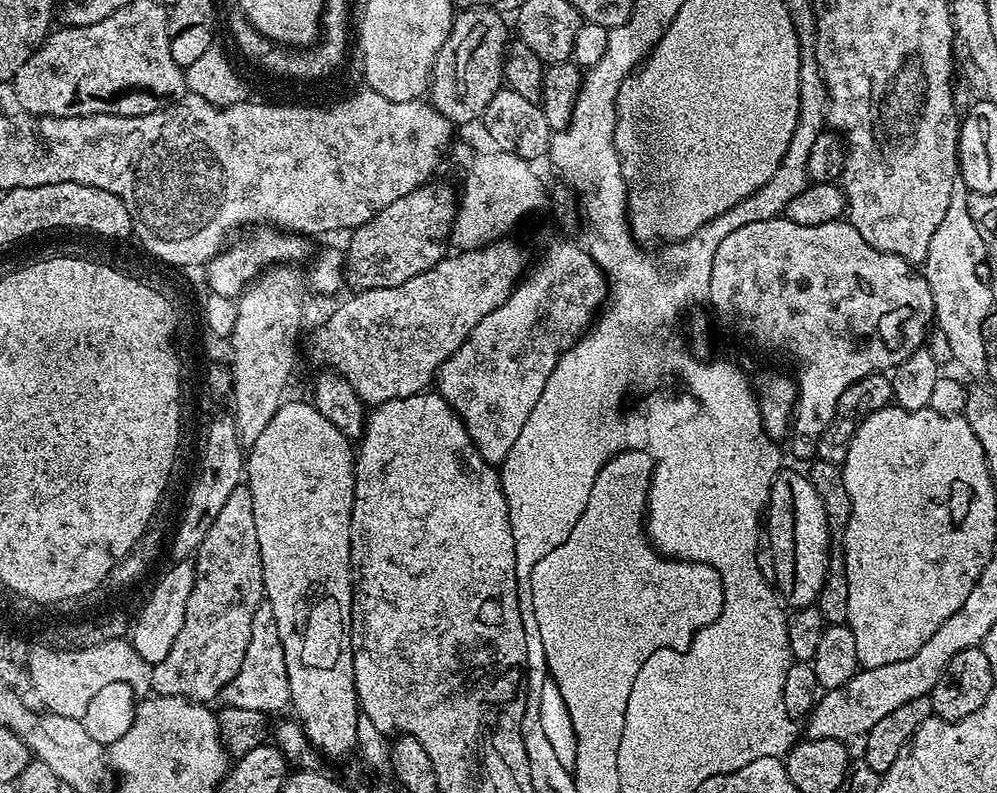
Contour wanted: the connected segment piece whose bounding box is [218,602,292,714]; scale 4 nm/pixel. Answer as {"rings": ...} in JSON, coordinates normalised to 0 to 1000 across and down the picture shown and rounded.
{"rings":[[[268,759],[259,764],[251,794],[251,815],[247,815],[247,830],[239,850],[224,868],[219,883],[225,893],[259,895],[266,900],[281,898],[290,892],[293,876],[287,850],[287,825],[283,820],[283,805],[279,805],[279,784],[275,784],[275,769]]]}

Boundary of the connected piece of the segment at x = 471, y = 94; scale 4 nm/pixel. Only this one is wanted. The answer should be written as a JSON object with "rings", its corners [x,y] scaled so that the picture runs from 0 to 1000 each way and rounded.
{"rings":[[[466,9],[464,14],[456,16],[451,43],[439,63],[428,115],[441,148],[455,159],[478,155],[484,148],[491,124],[506,106],[506,73],[512,54],[510,35],[498,11]]]}

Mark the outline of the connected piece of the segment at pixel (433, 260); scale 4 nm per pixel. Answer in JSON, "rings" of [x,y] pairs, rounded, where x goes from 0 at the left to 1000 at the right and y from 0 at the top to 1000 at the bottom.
{"rings":[[[430,230],[411,245],[391,255],[387,265],[375,270],[363,285],[352,289],[349,318],[344,319],[345,352],[357,368],[403,361],[419,346],[431,340],[446,327],[445,311],[450,311],[453,281],[457,279],[459,247],[449,232]]]}

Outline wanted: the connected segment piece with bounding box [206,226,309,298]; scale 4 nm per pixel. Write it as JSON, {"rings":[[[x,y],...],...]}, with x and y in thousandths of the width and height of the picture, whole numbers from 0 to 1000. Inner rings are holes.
{"rings":[[[257,285],[250,298],[234,301],[207,334],[209,358],[221,373],[240,375],[241,369],[261,347],[274,335],[289,335],[309,318],[310,304],[300,295],[284,291],[276,285]],[[237,303],[237,304],[236,304]],[[234,306],[234,308],[233,308]],[[233,308],[233,309],[232,309]]]}

